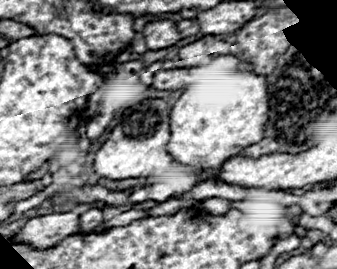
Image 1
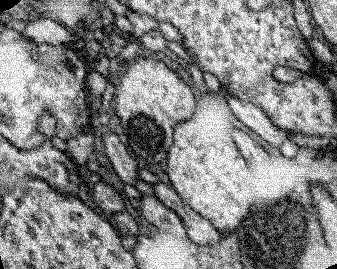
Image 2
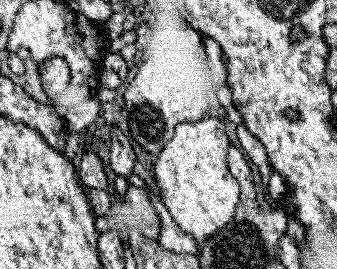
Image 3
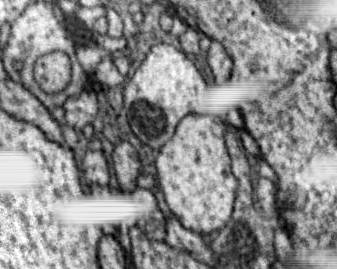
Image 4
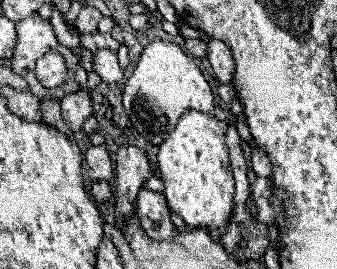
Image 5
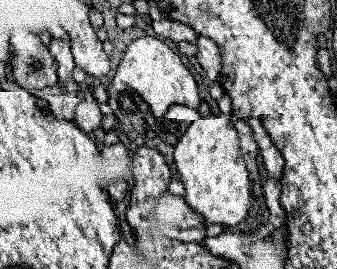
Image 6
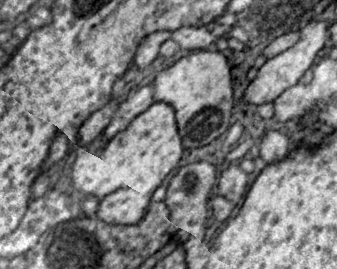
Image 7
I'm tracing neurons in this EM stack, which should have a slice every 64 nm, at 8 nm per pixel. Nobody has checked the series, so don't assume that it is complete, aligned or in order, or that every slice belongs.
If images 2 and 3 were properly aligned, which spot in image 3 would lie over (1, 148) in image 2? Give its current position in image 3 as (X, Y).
(6, 93)

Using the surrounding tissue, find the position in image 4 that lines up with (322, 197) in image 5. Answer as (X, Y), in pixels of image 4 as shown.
(322, 197)

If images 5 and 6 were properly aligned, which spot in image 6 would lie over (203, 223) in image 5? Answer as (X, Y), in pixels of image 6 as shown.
(217, 225)

